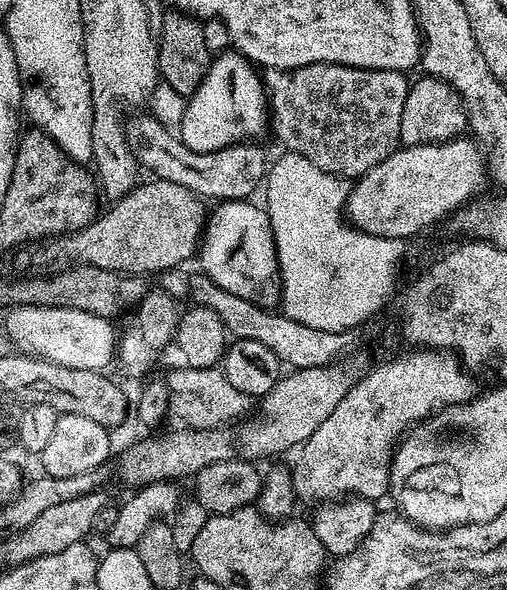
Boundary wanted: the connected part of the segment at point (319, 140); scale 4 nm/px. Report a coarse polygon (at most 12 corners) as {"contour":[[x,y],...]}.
{"contour":[[269,69],[281,147],[355,180],[401,145],[403,72]]}

